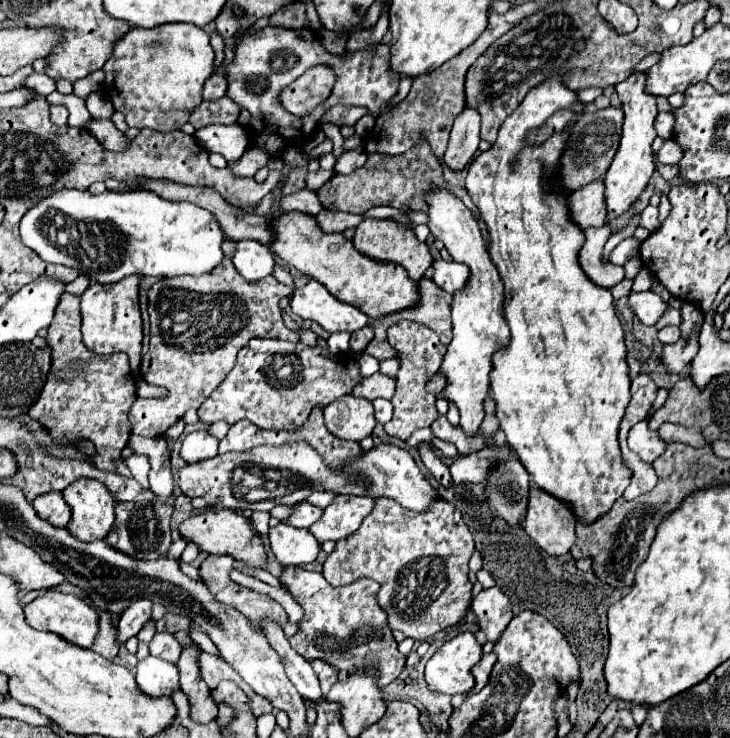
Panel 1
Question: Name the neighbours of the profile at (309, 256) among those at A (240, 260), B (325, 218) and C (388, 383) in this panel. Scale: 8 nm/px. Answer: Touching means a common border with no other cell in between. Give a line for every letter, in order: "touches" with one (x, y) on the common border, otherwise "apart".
A: touches (272, 251)
B: touches (322, 229)
C: apart

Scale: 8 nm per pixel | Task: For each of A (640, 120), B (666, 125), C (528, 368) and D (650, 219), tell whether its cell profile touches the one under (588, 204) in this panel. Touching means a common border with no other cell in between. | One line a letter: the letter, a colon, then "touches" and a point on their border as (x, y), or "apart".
A: touches (604, 201)
B: apart
C: touches (570, 217)
D: apart

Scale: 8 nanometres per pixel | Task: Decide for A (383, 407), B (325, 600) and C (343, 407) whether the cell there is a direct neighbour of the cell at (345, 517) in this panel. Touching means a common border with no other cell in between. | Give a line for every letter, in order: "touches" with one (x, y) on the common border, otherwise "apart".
A: apart
B: apart
C: apart

